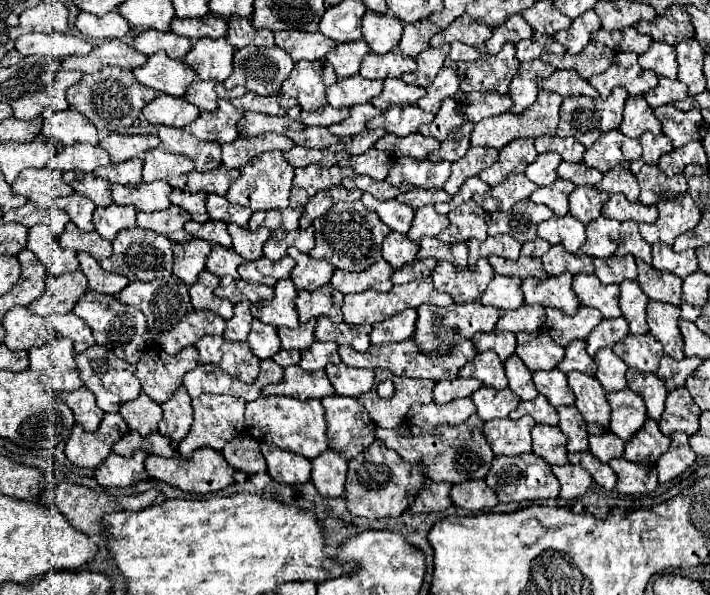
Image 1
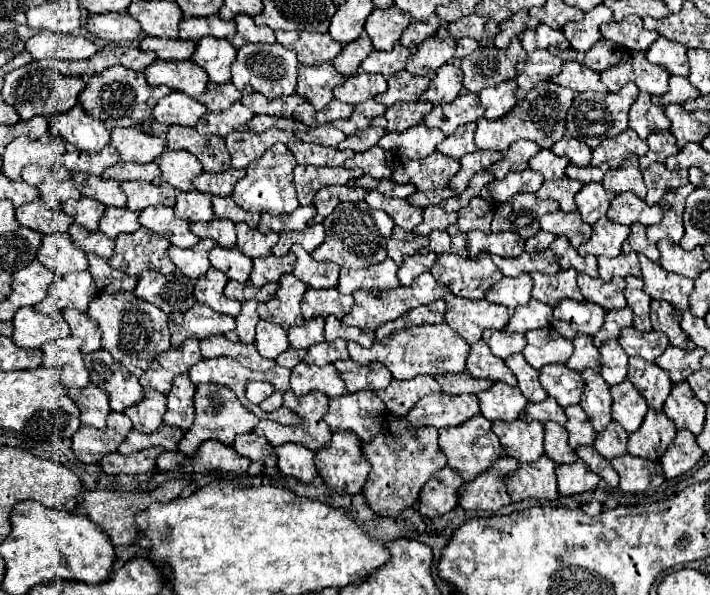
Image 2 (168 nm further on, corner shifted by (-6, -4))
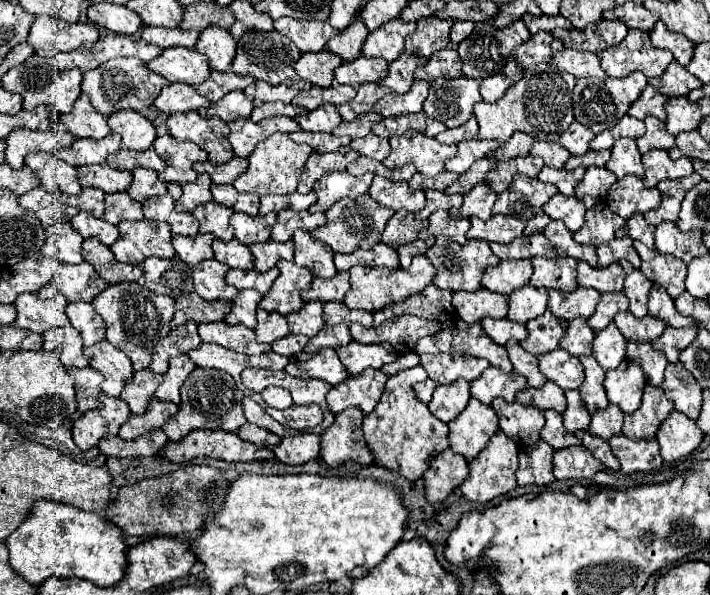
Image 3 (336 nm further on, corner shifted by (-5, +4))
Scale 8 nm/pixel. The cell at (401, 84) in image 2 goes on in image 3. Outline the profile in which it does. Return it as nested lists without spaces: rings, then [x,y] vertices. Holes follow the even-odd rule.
[[[401,52],[399,58],[395,62],[389,64],[389,74],[381,80],[381,84],[389,86],[393,92],[397,94],[405,94],[411,90],[413,86],[413,74],[415,74],[415,68],[419,64],[425,64],[427,60],[423,56],[411,56],[407,52]]]

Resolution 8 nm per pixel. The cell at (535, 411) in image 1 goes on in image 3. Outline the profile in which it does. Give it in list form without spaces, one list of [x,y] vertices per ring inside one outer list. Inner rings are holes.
[[[545,382],[543,388],[525,388],[519,392],[517,402],[527,404],[527,406],[535,406],[539,410],[547,410],[553,408],[557,412],[565,410],[565,394],[563,390],[555,384],[555,382]]]

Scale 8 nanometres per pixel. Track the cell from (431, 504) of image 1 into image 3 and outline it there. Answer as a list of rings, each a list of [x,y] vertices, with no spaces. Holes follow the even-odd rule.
[[[451,448],[437,452],[431,458],[425,478],[425,498],[429,502],[443,502],[457,486],[467,480],[469,464],[463,456],[451,452]]]

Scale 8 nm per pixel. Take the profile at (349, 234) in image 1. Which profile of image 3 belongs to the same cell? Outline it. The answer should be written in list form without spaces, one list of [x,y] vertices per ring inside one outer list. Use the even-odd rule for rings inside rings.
[[[369,194],[357,196],[357,198],[343,198],[337,204],[333,204],[327,212],[327,224],[321,228],[315,228],[311,232],[313,238],[323,240],[327,246],[333,248],[333,252],[345,252],[351,254],[359,248],[369,250],[377,242],[381,242],[381,232],[387,224],[387,220],[393,216],[393,210],[387,210],[379,206]]]

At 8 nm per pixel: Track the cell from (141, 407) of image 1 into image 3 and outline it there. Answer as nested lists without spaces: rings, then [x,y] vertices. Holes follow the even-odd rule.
[[[149,368],[133,372],[131,380],[127,380],[127,384],[123,386],[121,398],[129,404],[133,414],[141,414],[147,410],[149,398],[155,394],[155,390],[161,382],[163,382],[163,376],[151,372]]]

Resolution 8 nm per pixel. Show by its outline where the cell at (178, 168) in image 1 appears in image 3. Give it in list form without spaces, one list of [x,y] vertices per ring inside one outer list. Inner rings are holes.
[[[171,134],[159,136],[153,148],[167,162],[167,168],[159,172],[159,180],[163,182],[177,182],[177,184],[195,182],[197,172],[193,170],[193,164],[207,160],[207,152],[199,150],[197,144],[179,142]]]

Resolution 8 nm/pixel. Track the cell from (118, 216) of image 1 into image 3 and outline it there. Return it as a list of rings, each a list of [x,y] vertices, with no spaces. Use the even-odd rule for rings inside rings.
[[[113,192],[105,196],[105,216],[109,224],[119,224],[123,220],[141,220],[141,202],[133,200],[127,192]]]

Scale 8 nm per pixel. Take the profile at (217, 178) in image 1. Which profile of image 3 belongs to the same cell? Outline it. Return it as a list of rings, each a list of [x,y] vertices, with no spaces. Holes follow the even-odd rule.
[[[231,158],[225,164],[215,164],[215,162],[195,162],[195,172],[203,174],[207,172],[215,184],[231,184],[239,174],[247,170],[249,162],[245,158]]]

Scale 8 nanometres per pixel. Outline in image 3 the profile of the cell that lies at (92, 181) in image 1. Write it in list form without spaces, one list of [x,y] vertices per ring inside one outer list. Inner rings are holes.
[[[97,164],[97,166],[79,166],[79,182],[81,186],[91,186],[99,188],[107,194],[111,192],[123,192],[133,180],[133,174],[127,170],[111,170],[107,164]]]

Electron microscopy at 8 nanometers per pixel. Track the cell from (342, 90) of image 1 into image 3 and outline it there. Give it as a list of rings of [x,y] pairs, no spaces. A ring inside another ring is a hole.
[[[359,56],[351,62],[343,62],[335,70],[335,80],[339,84],[351,84],[355,88],[365,82],[379,82],[383,76],[387,76],[387,62],[383,58]]]

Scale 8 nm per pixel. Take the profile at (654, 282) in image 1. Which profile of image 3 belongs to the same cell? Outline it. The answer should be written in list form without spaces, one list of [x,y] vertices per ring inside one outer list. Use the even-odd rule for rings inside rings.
[[[635,240],[633,246],[643,262],[641,272],[655,284],[661,284],[671,298],[677,298],[685,290],[687,264],[683,264],[683,260],[675,256],[663,256],[657,250],[649,250],[639,240]]]

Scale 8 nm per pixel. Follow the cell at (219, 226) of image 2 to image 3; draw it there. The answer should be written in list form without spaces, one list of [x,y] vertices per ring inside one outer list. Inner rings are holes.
[[[207,202],[193,210],[193,216],[199,220],[201,234],[213,234],[215,238],[229,242],[233,238],[233,226],[229,224],[233,210],[229,206],[221,206],[217,202]]]

